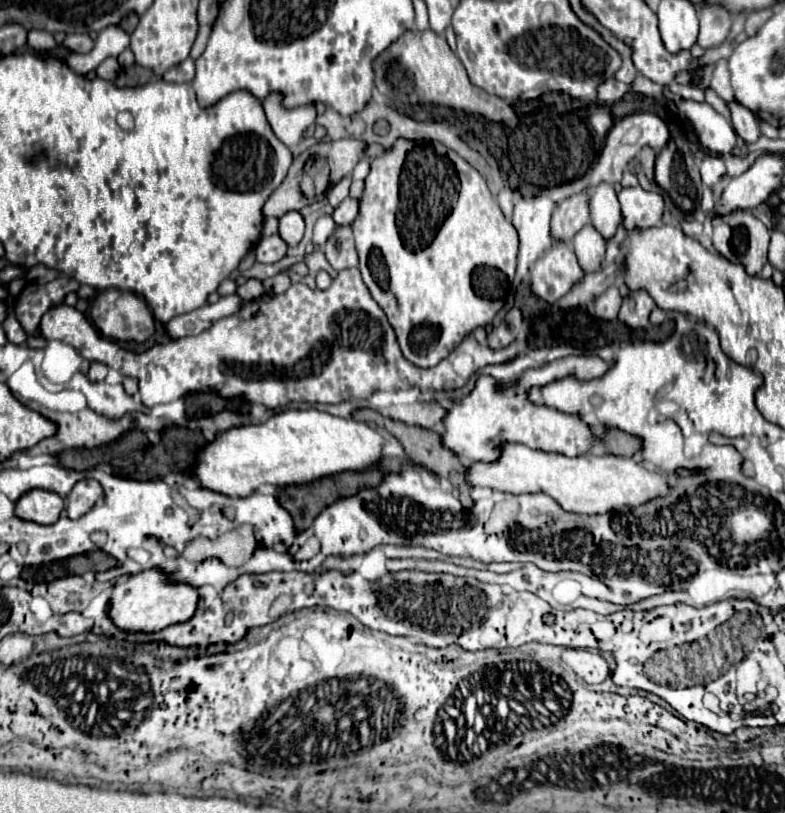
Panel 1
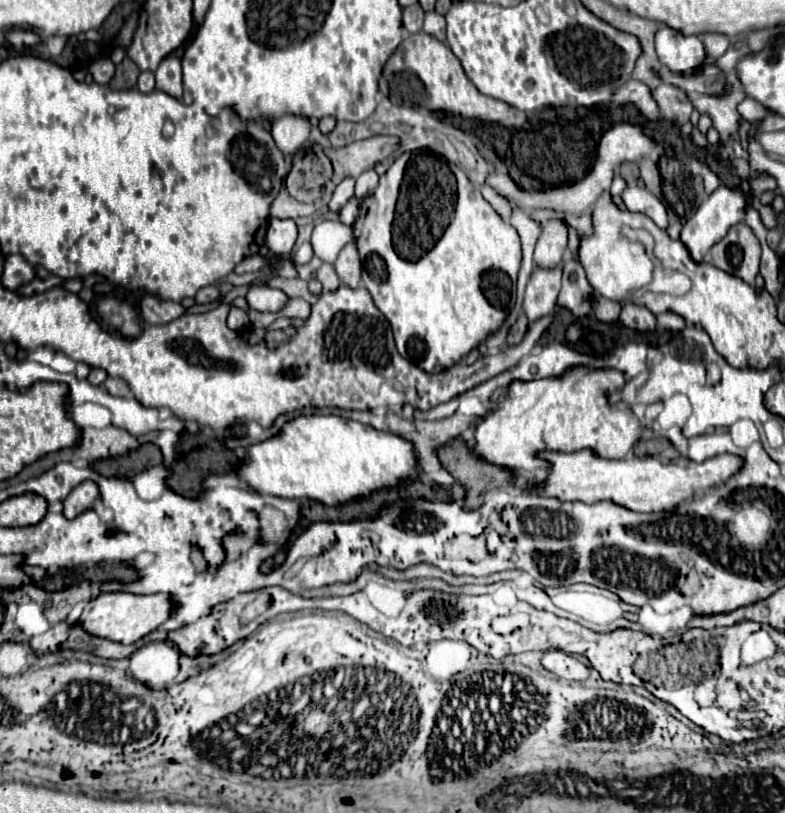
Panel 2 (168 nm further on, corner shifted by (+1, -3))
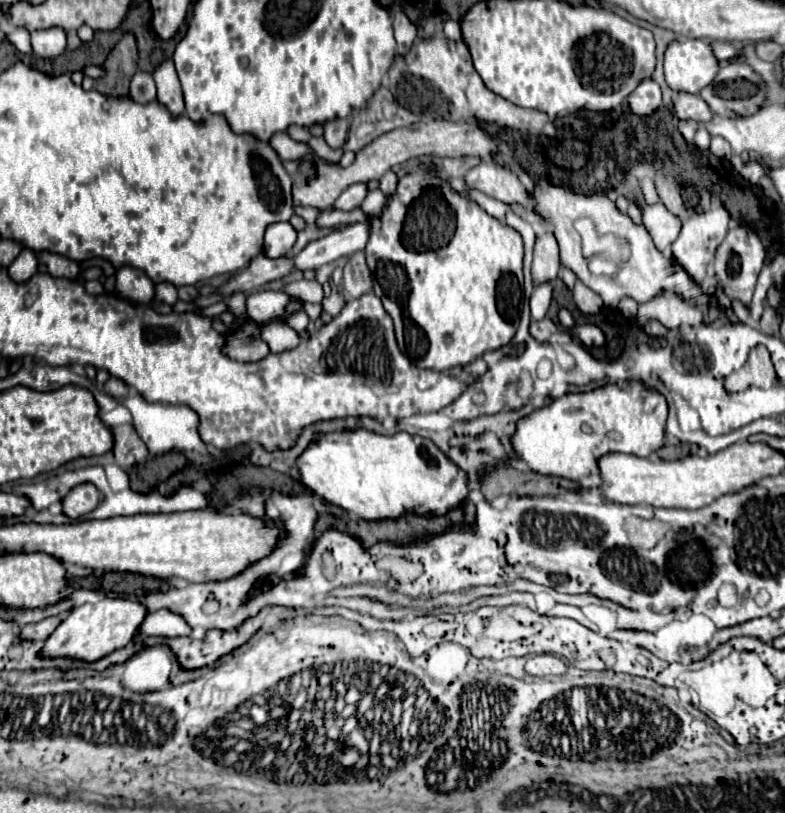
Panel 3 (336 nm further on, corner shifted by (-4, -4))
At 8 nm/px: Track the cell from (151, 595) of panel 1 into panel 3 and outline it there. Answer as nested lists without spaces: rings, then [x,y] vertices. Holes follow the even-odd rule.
[[[104,597],[98,603],[84,603],[82,607],[74,609],[54,629],[54,633],[44,641],[40,655],[50,657],[50,659],[58,659],[58,657],[80,659],[86,663],[98,661],[104,655],[110,655],[112,651],[122,649],[126,643],[130,643],[144,617],[146,617],[144,605],[128,601],[128,599],[120,599],[120,597],[116,597],[116,599]]]

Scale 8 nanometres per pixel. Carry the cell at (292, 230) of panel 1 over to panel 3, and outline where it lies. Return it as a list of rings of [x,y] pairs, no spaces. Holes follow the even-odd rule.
[[[274,223],[268,227],[264,237],[264,255],[270,259],[278,259],[290,253],[296,241],[296,231],[290,223]]]

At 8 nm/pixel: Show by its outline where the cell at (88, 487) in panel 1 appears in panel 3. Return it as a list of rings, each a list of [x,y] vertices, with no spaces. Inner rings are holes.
[[[82,483],[74,487],[64,499],[64,515],[70,519],[78,519],[90,511],[94,511],[100,503],[100,491],[92,483]]]

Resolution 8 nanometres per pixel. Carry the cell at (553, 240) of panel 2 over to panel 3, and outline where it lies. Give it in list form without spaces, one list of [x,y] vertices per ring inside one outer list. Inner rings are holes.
[[[550,231],[536,239],[534,245],[534,261],[532,261],[532,281],[534,285],[540,283],[554,283],[558,279],[560,257],[558,257],[558,243]]]

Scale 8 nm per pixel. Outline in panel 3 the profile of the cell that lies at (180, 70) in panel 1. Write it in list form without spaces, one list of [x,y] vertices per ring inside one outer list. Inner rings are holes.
[[[164,61],[154,71],[154,81],[156,81],[156,89],[158,89],[156,101],[162,103],[164,107],[168,107],[168,111],[172,111],[172,115],[182,115],[184,99],[182,99],[182,89],[180,89],[180,81],[178,81],[174,63]]]

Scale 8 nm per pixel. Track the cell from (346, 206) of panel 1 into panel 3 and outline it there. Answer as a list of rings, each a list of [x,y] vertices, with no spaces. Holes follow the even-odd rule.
[[[324,209],[318,213],[316,217],[316,227],[328,227],[328,229],[334,229],[334,227],[342,227],[342,225],[350,225],[350,223],[356,223],[356,221],[364,221],[364,213],[360,209],[354,209],[352,213],[346,213],[346,211],[336,211],[336,209]]]

